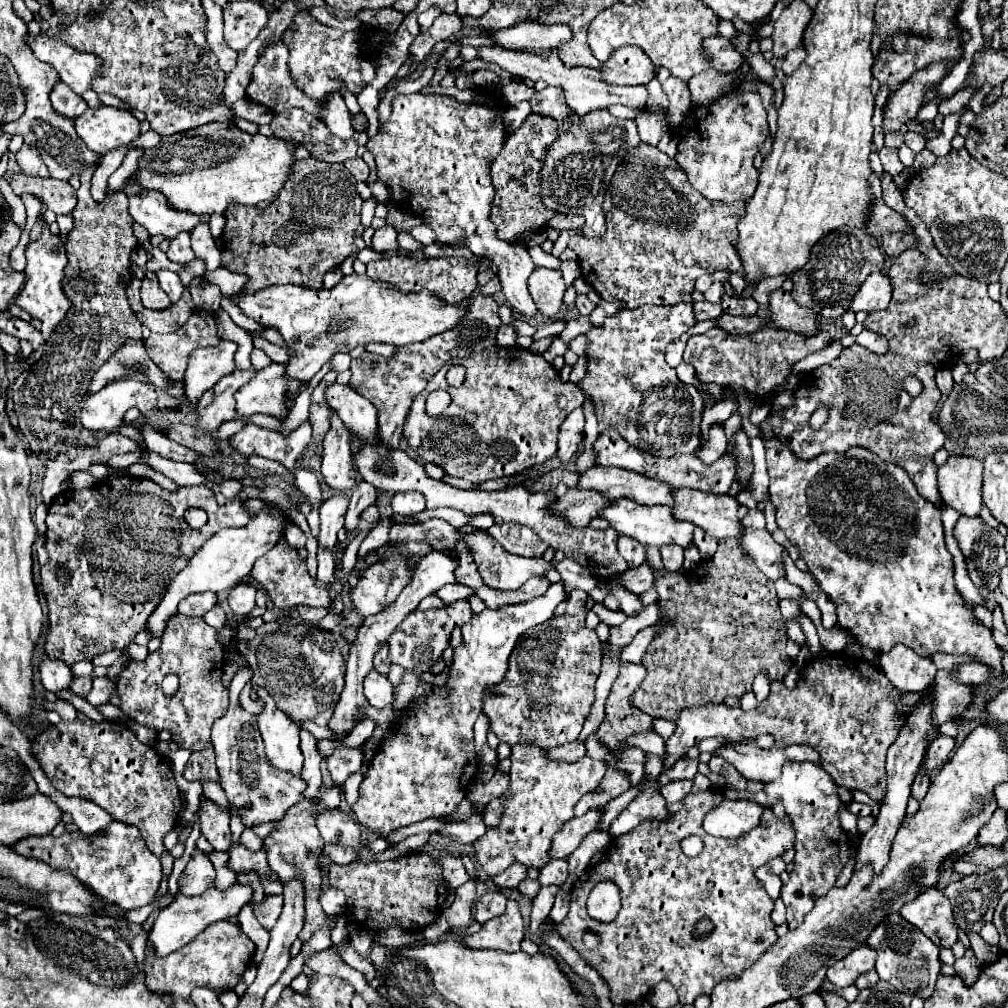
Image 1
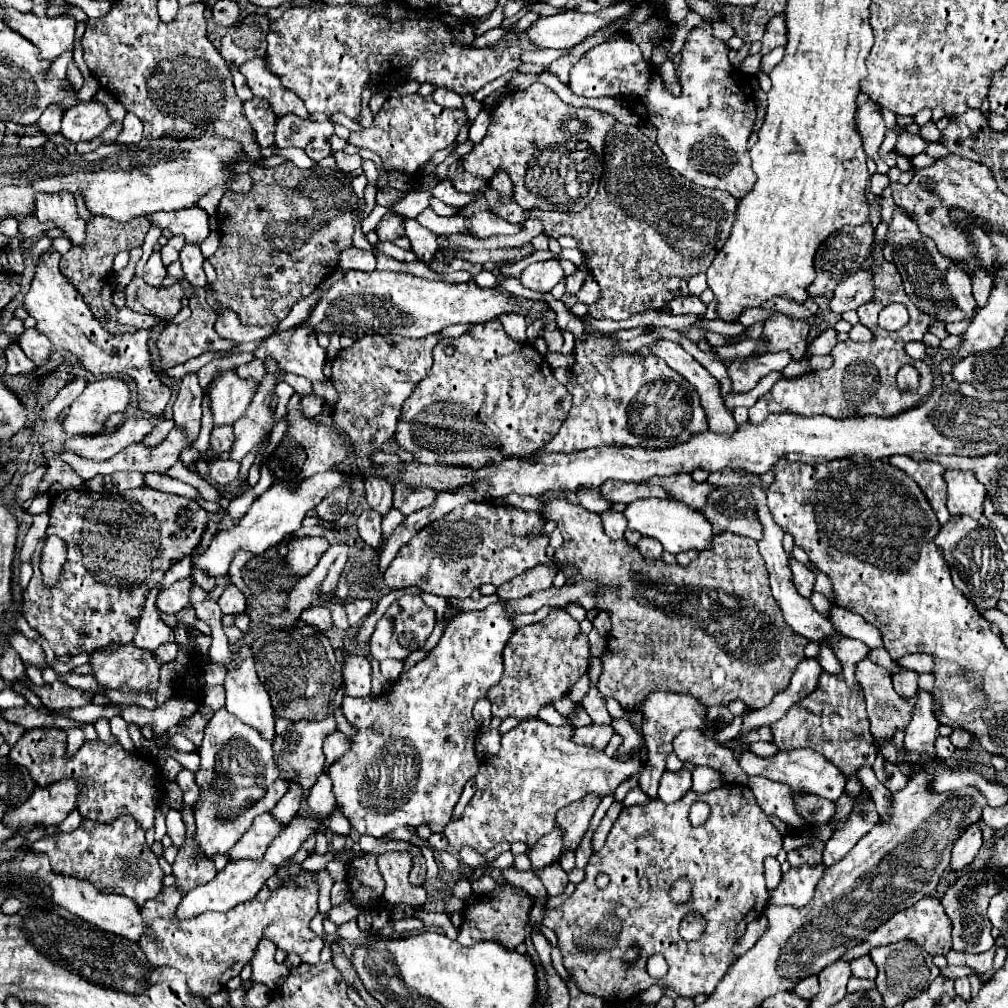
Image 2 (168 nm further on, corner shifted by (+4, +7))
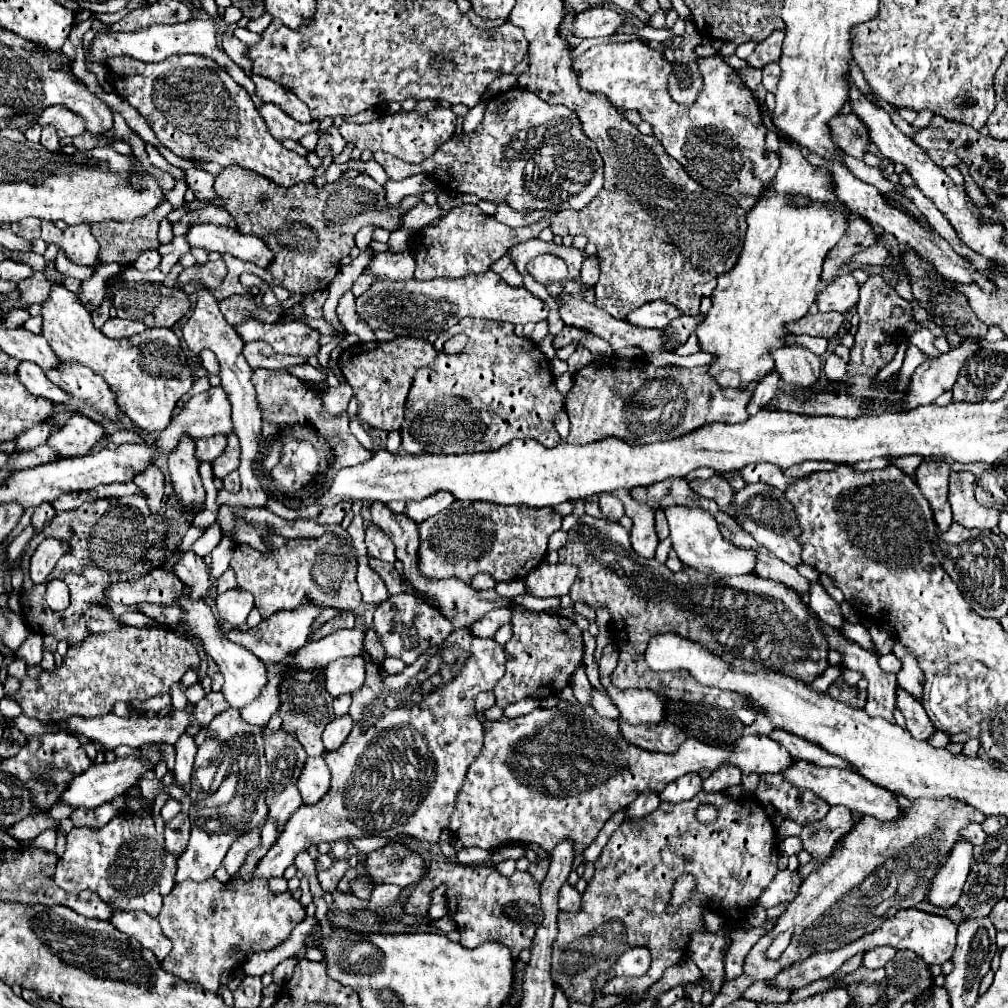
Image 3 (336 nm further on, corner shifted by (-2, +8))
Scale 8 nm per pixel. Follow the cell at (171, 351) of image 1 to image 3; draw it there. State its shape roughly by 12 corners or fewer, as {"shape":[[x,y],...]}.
{"shape":[[201,281],[183,339],[211,349],[241,441],[241,491],[217,505],[265,507],[255,469],[263,421],[245,343]]}

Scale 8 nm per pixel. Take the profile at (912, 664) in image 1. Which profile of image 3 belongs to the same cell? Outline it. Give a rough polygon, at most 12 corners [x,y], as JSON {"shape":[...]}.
{"shape":[[897,687],[897,705],[915,739],[933,731],[923,705],[903,687]]}

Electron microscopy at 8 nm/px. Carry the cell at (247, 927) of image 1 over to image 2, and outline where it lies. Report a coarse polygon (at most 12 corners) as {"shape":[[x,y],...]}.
{"shape":[[261,940],[251,960],[252,976],[241,986],[261,983],[278,989],[290,969],[275,961],[276,946]]}

